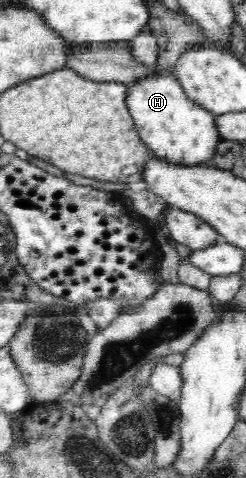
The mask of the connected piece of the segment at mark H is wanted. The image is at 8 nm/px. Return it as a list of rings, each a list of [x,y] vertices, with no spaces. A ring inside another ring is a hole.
[[[162,72],[136,79],[127,85],[129,93],[126,95],[126,106],[135,122],[135,129],[139,138],[152,151],[152,155],[165,162],[179,166],[199,166],[211,163],[215,155],[215,147],[223,140],[215,125],[216,114],[207,111],[187,97],[183,86],[173,74],[166,75]]]

